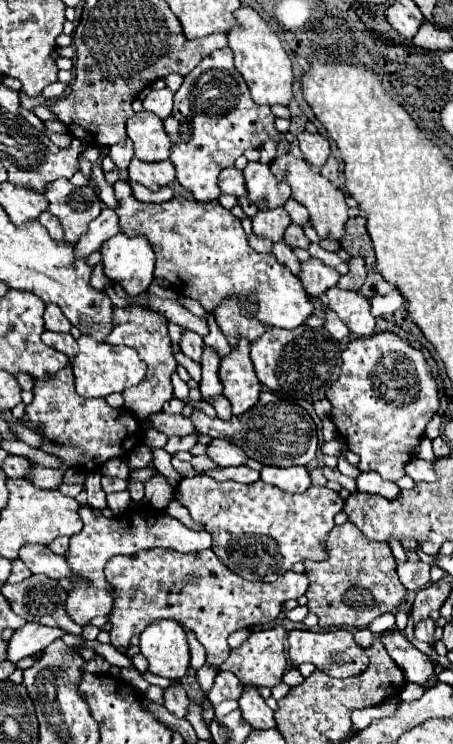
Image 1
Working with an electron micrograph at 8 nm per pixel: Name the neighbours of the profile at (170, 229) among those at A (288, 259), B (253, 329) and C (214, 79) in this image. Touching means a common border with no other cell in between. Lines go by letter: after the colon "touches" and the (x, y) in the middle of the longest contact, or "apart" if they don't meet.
A: touches (285, 266)
B: touches (225, 300)
C: touches (202, 201)

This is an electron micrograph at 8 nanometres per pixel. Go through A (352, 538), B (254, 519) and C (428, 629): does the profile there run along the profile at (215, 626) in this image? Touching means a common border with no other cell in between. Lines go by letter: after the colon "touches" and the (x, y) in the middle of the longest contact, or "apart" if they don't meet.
A: touches (308, 582)
B: touches (241, 576)
C: apart

